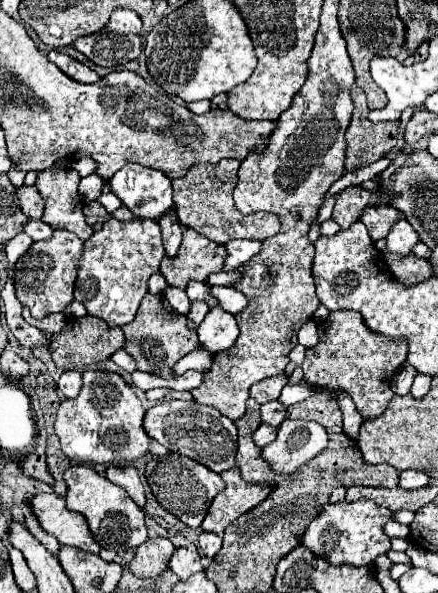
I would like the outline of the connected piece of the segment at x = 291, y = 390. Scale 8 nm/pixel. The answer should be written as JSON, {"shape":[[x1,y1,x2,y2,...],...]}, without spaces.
{"shape":[[299,382,299,384,287,384,283,390,281,390,281,396,279,400,285,402,285,406,293,406,293,404,299,404,303,400,307,400,309,396,313,396,313,386,307,384,307,382]]}

